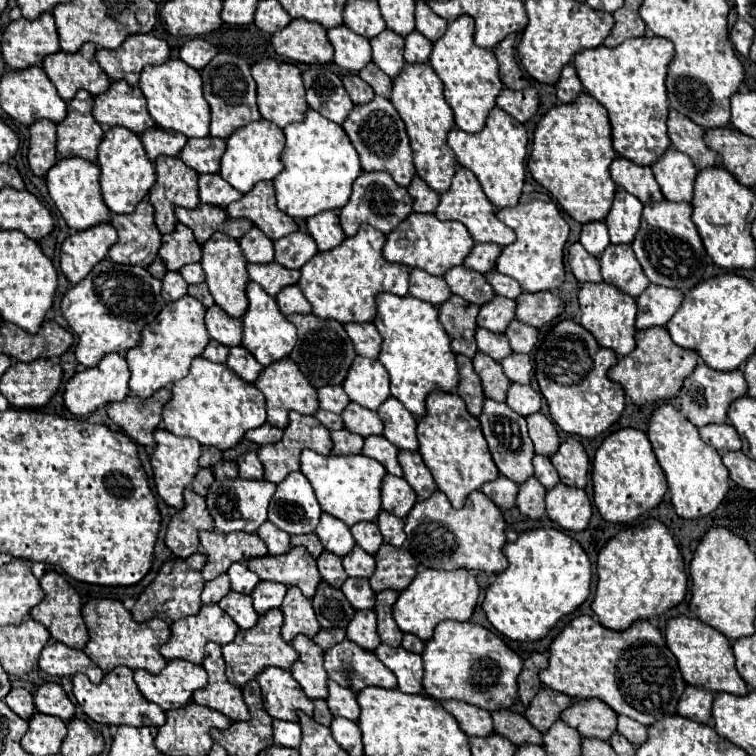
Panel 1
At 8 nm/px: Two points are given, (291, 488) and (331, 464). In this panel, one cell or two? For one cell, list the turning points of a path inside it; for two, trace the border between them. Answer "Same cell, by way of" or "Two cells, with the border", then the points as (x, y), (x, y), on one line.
Two cells, with the border (300, 470), (314, 488), (314, 493), (323, 512)

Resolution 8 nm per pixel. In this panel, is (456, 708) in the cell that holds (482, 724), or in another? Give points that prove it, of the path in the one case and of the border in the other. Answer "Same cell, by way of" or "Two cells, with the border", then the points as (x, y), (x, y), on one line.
Same cell, by way of (481, 724), (474, 714)

